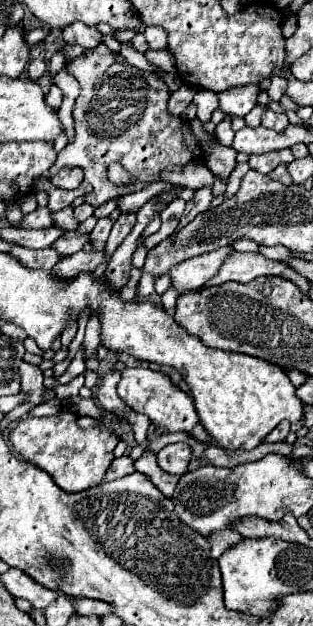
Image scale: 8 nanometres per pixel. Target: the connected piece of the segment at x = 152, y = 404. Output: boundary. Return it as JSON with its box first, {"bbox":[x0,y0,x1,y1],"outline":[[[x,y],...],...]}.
{"bbox":[117,365,211,443],"outline":[[[141,365],[141,367],[135,367],[135,369],[133,367],[125,367],[121,371],[121,381],[117,383],[117,395],[131,409],[135,409],[139,413],[145,413],[151,419],[153,425],[163,427],[169,433],[171,431],[187,431],[197,441],[211,443],[211,437],[205,433],[203,425],[199,423],[199,417],[197,417],[193,399],[185,391],[181,391],[179,385],[171,381],[169,375],[159,373],[159,371],[153,371],[147,365]]]}

